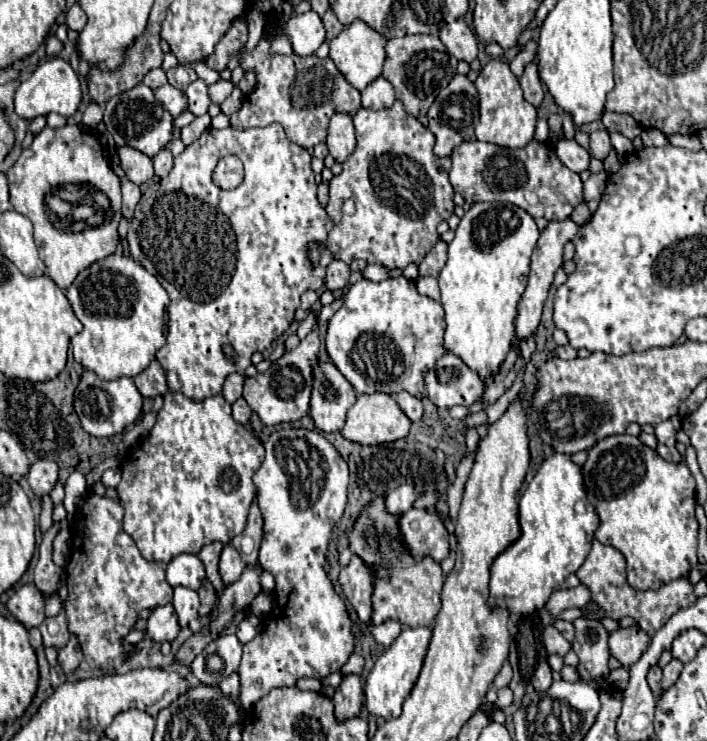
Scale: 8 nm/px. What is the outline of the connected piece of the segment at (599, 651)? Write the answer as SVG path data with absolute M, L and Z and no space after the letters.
M578 618L574 620L576 640L572 642L572 650L578 654L578 674L584 682L590 680L608 680L608 632L598 620Z

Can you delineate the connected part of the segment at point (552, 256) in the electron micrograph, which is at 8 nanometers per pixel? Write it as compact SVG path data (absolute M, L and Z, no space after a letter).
M570 218L568 220L554 220L542 230L540 240L538 240L534 254L532 254L532 270L528 276L528 286L526 286L526 292L524 292L524 296L520 300L520 308L518 308L518 318L516 318L516 336L518 338L526 338L532 332L536 332L538 322L540 322L540 314L542 314L542 306L544 306L544 300L548 296L548 288L554 280L556 270L562 266L564 244L570 242L576 236L576 232L578 232L578 224L572 222Z

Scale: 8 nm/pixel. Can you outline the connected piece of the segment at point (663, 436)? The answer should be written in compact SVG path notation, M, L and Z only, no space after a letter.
M674 416L674 418L666 420L666 422L660 422L656 426L656 438L658 438L658 442L666 444L668 448L672 448L676 444L676 438L674 438L676 428L680 428L680 418L678 416Z

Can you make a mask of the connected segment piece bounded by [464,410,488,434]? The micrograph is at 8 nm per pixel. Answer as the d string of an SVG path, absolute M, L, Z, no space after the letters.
M480 410L476 414L470 414L470 416L464 418L464 434L466 434L468 428L478 428L478 426L484 426L484 424L488 424L488 418L486 418L484 410Z

